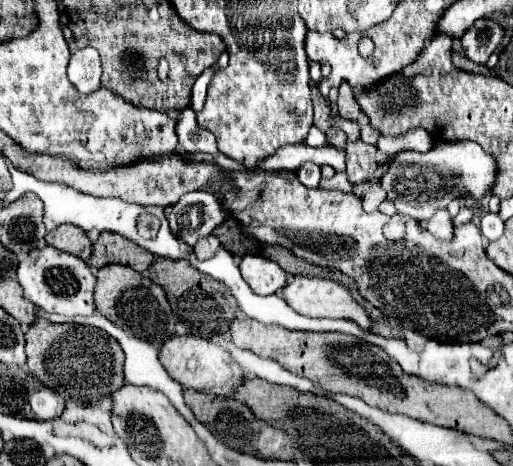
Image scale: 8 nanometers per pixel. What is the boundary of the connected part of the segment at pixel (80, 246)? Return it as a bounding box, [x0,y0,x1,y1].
[46,224,92,260]

